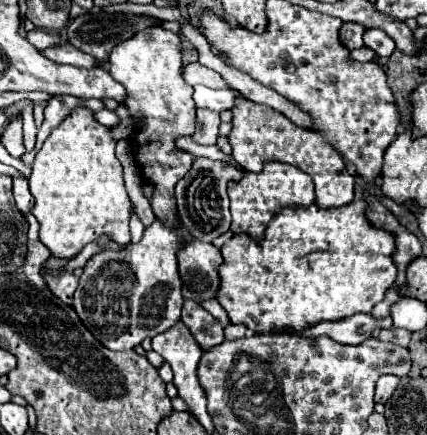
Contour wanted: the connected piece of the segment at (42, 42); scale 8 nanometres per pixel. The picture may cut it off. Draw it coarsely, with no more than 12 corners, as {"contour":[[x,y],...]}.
{"contour":[[35,29],[27,39],[37,49],[61,43],[59,33]]}

